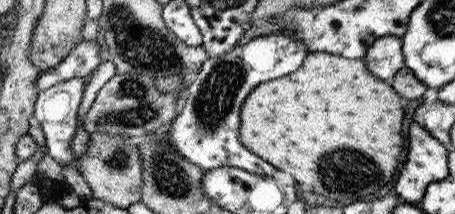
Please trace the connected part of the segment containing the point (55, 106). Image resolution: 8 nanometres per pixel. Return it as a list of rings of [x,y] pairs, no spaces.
[[[84,77],[71,78],[58,83],[56,86],[40,92],[35,102],[34,118],[38,120],[45,136],[47,154],[60,165],[70,165],[74,162],[74,153],[71,149],[72,137],[77,131],[77,114],[83,97]]]

